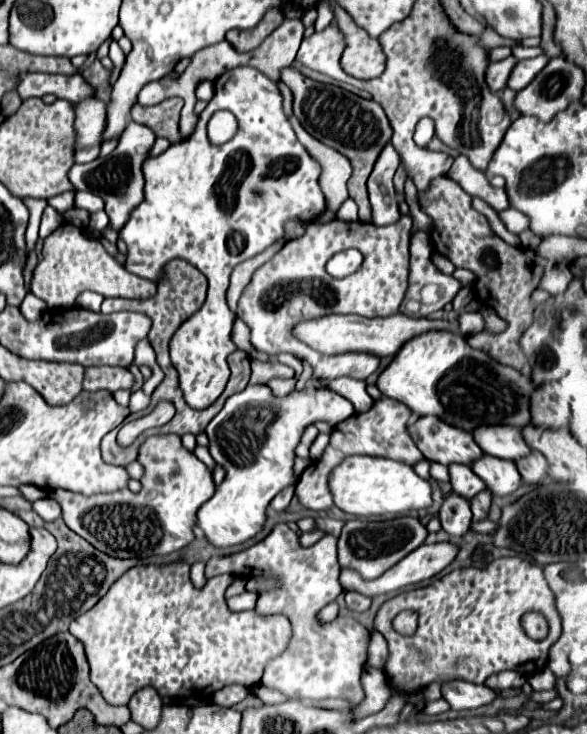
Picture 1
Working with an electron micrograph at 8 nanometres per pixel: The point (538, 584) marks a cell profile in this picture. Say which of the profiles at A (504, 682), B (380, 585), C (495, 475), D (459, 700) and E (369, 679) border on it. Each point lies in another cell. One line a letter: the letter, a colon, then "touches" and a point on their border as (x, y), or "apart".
A: touches (506, 670)
B: touches (402, 590)
C: apart
D: touches (463, 680)
E: touches (388, 682)

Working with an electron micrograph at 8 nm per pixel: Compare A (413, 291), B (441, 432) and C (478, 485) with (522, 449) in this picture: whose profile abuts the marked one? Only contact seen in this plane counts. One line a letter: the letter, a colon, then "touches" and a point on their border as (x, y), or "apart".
A: apart
B: touches (477, 443)
C: apart

